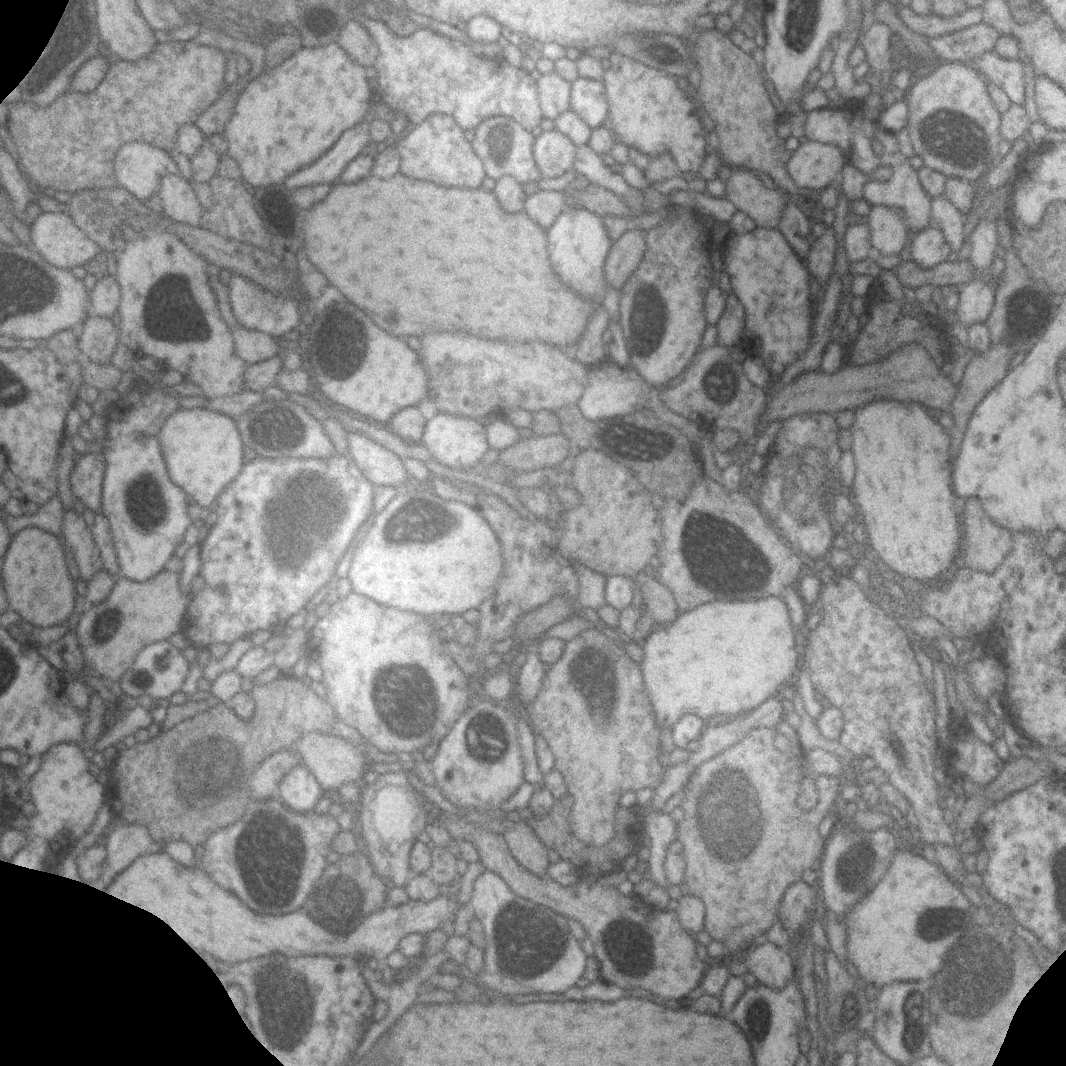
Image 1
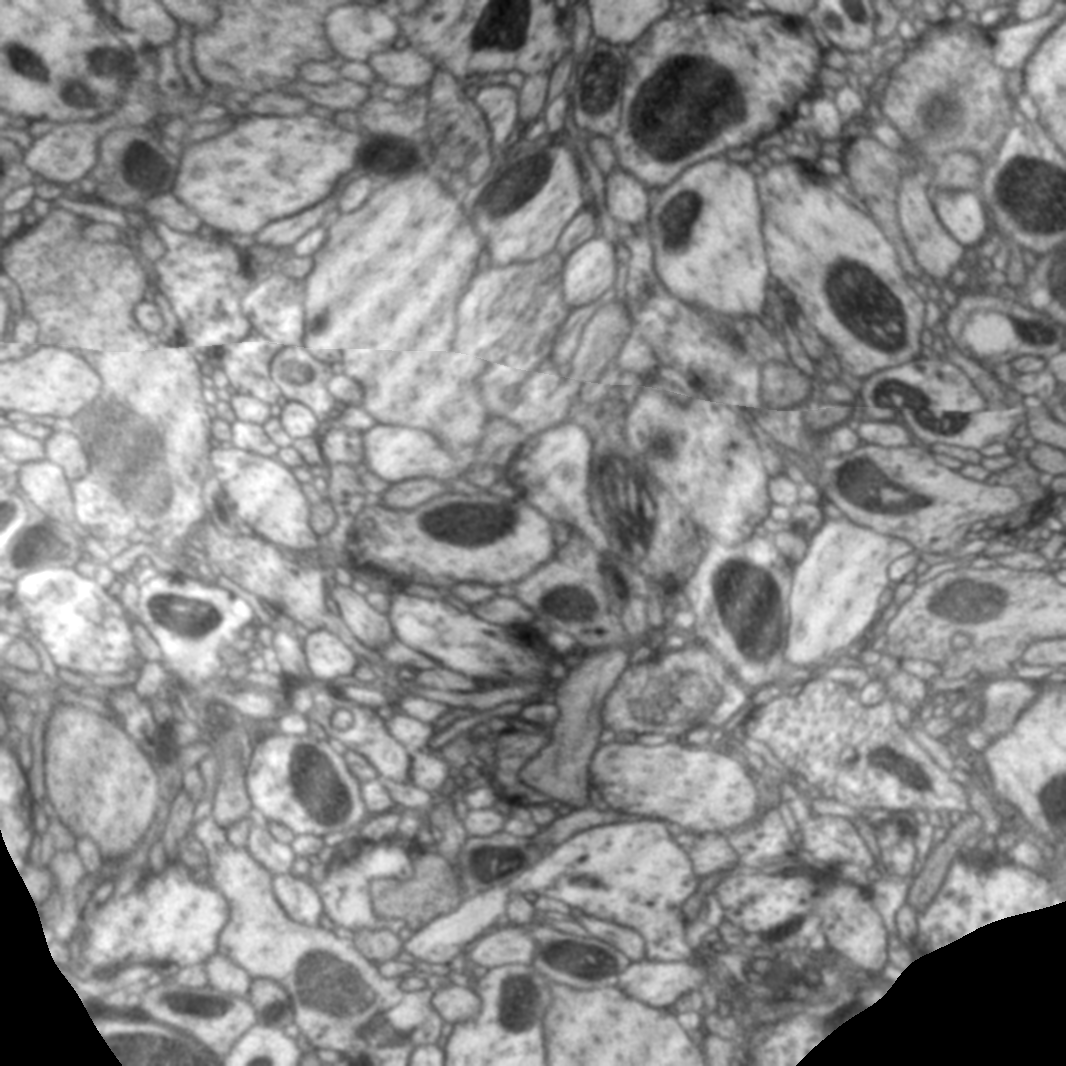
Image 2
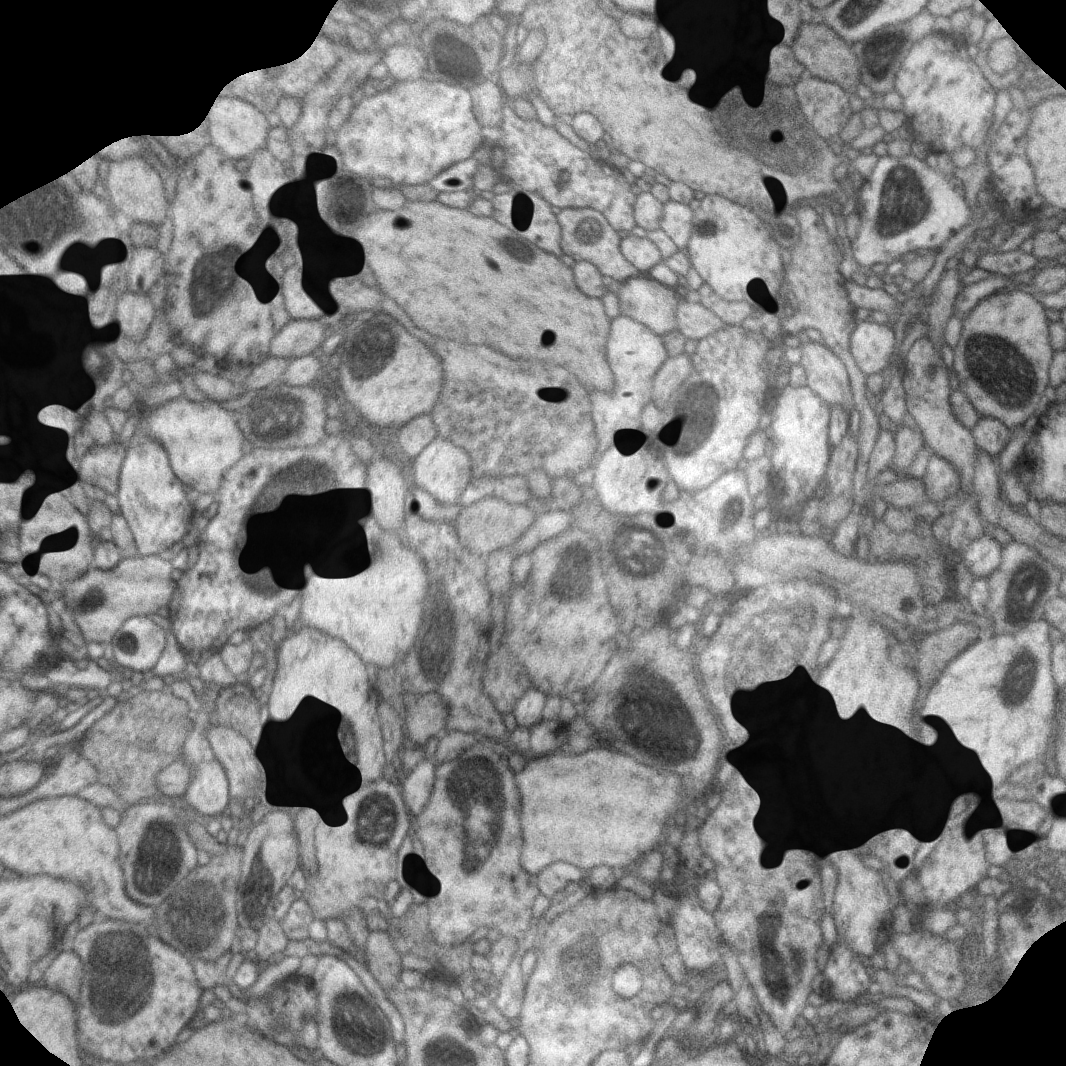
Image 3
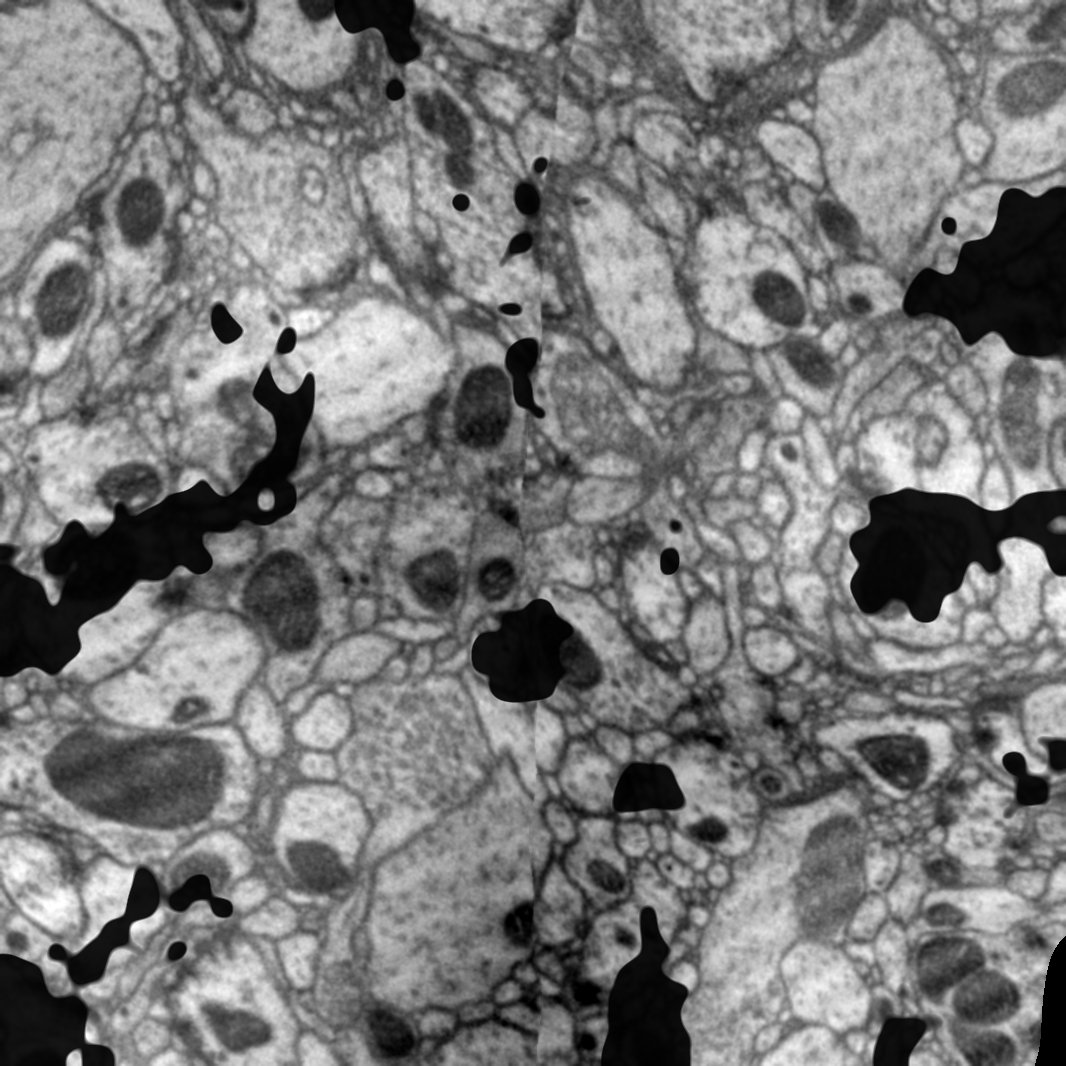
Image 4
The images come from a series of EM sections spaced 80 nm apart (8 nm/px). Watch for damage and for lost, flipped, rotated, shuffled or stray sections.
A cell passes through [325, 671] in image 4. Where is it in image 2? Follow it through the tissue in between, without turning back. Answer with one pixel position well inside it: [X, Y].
[605, 332]

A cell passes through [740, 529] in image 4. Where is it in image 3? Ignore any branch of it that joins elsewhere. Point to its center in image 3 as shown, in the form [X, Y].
[908, 442]

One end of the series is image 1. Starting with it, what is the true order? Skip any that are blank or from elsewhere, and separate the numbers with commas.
1, 2, 3, 4

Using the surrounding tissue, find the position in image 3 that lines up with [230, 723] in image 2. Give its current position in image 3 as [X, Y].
[977, 264]

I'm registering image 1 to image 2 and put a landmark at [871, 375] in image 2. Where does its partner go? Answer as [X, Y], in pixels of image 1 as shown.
[472, 709]

